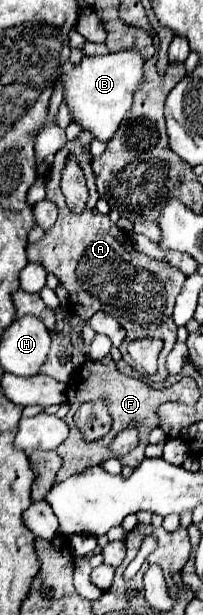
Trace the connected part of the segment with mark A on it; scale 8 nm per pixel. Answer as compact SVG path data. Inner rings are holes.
M79 139L67 141L65 147L57 151L51 171L47 175L47 199L59 203L59 219L49 231L45 231L43 239L27 247L27 257L31 263L41 263L47 273L53 273L61 281L61 285L67 287L71 295L69 307L83 321L87 321L91 315L95 315L101 309L101 311L111 313L123 325L123 329L127 331L127 337L125 337L125 345L121 345L121 353L123 353L123 359L135 367L133 359L125 353L125 347L129 341L137 337L159 337L165 341L165 345L175 345L177 325L173 323L171 313L173 313L175 297L181 291L181 285L185 281L185 275L179 269L171 267L169 263L153 261L145 255L135 253L129 235L125 235L123 231L117 231L115 223L109 217L93 213L99 193L95 187L91 161L93 161L93 155L89 147L83 147ZM69 153L77 155L87 177L89 199L85 211L79 215L67 209L65 197L59 187L61 171Z

